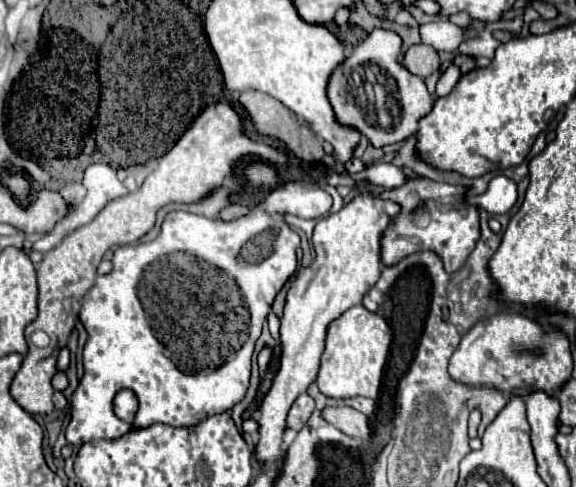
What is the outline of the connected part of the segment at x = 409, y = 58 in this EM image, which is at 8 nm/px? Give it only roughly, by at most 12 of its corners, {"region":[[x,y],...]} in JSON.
{"region":[[426,44],[410,46],[400,66],[426,78],[440,68],[438,52]]}

